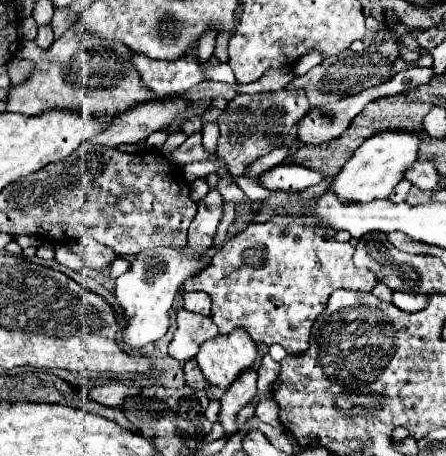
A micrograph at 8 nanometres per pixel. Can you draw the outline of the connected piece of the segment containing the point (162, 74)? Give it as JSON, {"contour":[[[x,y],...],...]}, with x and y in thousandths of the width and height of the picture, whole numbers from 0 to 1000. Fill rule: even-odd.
{"contour":[[[435,90],[435,94],[422,103],[417,121],[404,125],[404,129],[390,129],[390,134],[336,129],[336,125],[309,116],[309,112],[296,112],[296,125],[291,125],[291,129],[296,129],[296,143],[305,147],[305,156],[314,160],[314,173],[318,173],[318,182],[323,182],[323,191],[345,204],[345,217],[350,217],[350,221],[377,217],[377,213],[404,213],[404,208],[413,208],[426,191],[435,191],[435,186],[444,186],[444,182],[453,182],[453,178],[462,178],[462,173],[502,178],[502,182],[525,182],[525,178],[529,178],[529,173],[525,173],[525,160],[520,160],[520,151],[516,151],[516,143],[502,138],[502,147],[489,147],[489,138],[484,138],[484,143],[448,138],[439,116],[444,116],[444,94]]]}

